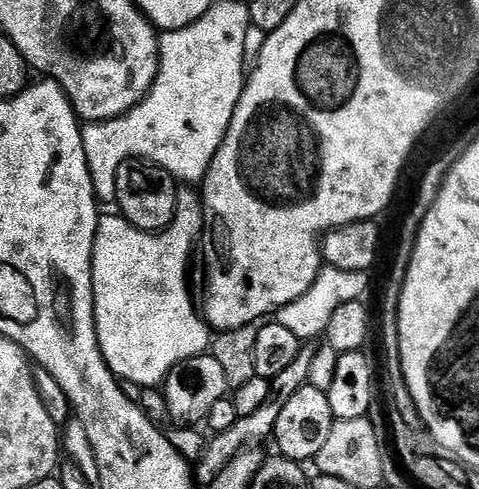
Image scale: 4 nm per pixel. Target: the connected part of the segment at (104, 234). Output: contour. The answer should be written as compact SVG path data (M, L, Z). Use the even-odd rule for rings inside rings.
M180 190L173 221L158 233L119 231L121 219L115 215L100 214L93 241L91 280L97 341L116 379L127 385L136 383L139 389L155 389L177 364L204 354L213 339L187 288L187 262L204 228L203 203L198 190Z

